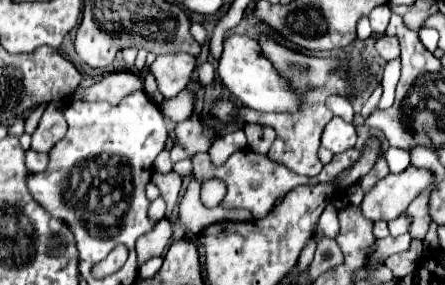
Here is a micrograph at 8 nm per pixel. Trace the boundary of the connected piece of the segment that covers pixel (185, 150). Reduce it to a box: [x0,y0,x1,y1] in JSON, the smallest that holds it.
[170,116,213,162]

